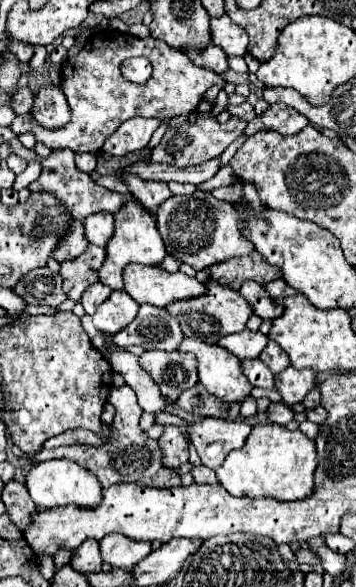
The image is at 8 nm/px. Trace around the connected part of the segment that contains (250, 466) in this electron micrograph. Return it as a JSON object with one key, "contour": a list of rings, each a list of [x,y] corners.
{"contour":[[[259,424],[253,426],[253,434],[249,434],[245,446],[241,450],[233,450],[215,472],[219,484],[231,496],[275,498],[281,502],[293,502],[309,498],[315,492],[315,470],[315,442],[309,440],[301,430],[291,432],[279,424]]]}

